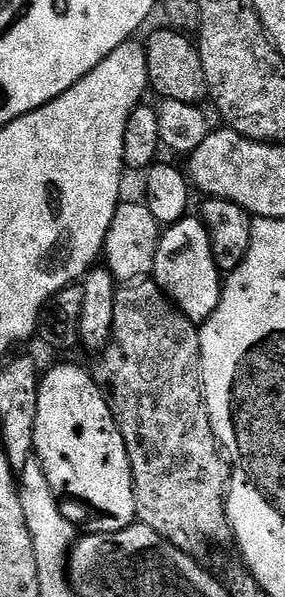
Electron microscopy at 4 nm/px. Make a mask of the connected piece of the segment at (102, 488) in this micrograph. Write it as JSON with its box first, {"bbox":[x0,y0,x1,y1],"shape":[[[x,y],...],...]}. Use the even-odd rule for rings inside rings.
{"bbox":[35,363,136,533],"shape":[[[59,363],[39,380],[37,397],[37,429],[35,430],[35,455],[45,469],[56,496],[68,495],[80,499],[87,507],[99,511],[92,521],[90,530],[95,533],[117,533],[136,522],[135,490],[131,466],[127,456],[127,446],[119,432],[119,426],[111,412],[111,405],[102,389],[95,381],[94,374],[75,363]]]}

